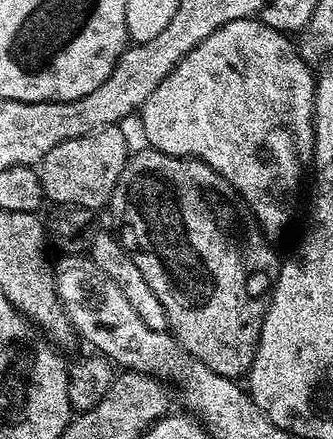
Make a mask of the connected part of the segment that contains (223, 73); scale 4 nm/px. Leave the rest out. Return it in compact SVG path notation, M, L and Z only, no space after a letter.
M259 17L230 20L230 24L222 24L222 28L218 28L218 32L210 32L210 36L206 36L206 40L202 40L202 44L194 47L172 69L170 76L166 76L166 80L162 80L162 84L158 84L158 88L154 88L154 92L150 92L146 104L141 106L138 111L140 126L144 129L145 140L148 141L145 143L151 149L166 152L170 156L178 156L179 158L197 158L206 164L210 164L210 168L214 168L214 172L221 174L240 193L240 197L244 199L245 204L252 209L252 214L259 222L261 230L272 240L282 237L284 229L291 224L292 210L288 205L291 204L292 198L288 195L288 190L294 189L299 184L300 177L304 174L304 162L311 163L316 152L317 79L314 74L312 78L311 68L303 61L307 62L302 57L297 43L287 33L268 27Z

